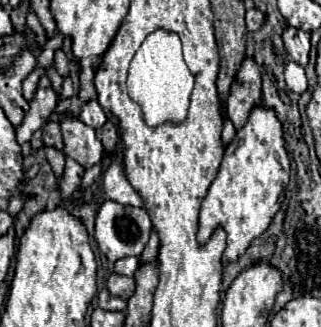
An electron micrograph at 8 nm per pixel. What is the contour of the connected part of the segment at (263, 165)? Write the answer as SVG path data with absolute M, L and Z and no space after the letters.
M255 107L243 129L237 131L231 145L225 149L219 173L209 187L209 193L199 213L199 245L205 245L215 229L225 229L227 249L223 265L237 261L251 241L259 237L279 211L285 199L285 183L289 183L289 157L285 151L281 123L271 109Z

